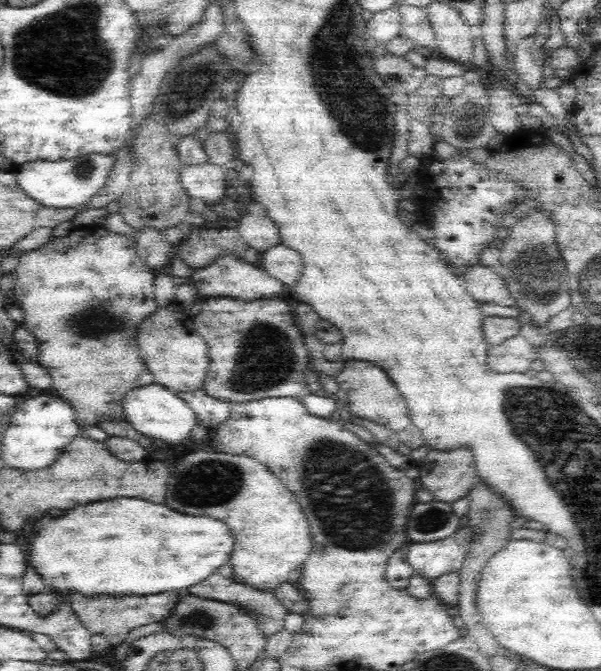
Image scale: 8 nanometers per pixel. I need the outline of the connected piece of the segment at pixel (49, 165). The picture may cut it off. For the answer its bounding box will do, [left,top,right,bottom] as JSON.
[14,153,114,209]

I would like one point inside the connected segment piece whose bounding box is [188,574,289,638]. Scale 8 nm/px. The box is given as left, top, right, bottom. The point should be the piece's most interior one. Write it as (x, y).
(269, 612)

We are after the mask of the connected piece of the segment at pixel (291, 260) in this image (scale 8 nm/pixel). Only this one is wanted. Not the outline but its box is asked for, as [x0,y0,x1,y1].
[259,244,303,288]

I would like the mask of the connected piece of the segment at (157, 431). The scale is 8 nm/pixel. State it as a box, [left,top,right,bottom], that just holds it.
[121,383,201,446]

